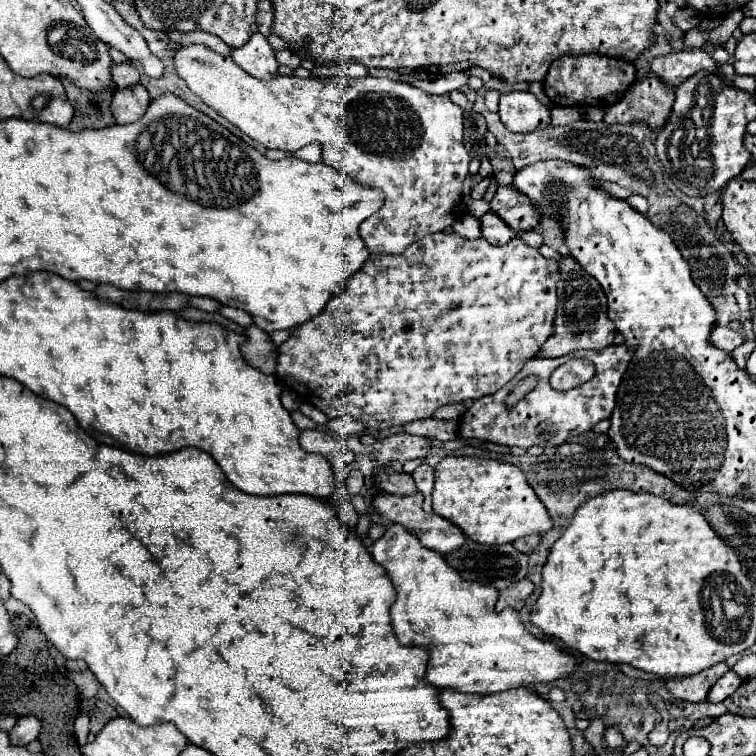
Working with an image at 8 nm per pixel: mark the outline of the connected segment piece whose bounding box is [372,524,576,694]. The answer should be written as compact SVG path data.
M392 524L382 538L372 544L374 560L386 568L394 588L396 602L390 608L392 628L400 644L422 646L428 650L430 660L426 666L426 680L436 688L454 688L458 692L470 694L494 694L518 686L532 686L536 682L554 682L566 674L574 672L576 660L552 642L542 642L524 630L518 612L512 608L504 610L504 616L496 616L494 604L498 592L490 586L478 582L466 582L460 574L448 566L444 556L424 548L420 540L408 532L404 526Z

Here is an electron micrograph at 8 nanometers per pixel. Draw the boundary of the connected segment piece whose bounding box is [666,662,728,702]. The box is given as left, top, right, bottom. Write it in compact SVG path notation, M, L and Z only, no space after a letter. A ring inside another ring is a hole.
M718 662L712 668L706 668L694 676L684 676L684 678L674 678L666 682L666 688L672 692L674 698L678 700L688 700L688 702L702 702L706 700L708 690L712 684L724 676L728 670L726 662Z

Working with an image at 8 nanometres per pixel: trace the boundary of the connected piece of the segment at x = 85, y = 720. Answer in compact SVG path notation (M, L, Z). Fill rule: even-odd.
M80 714L74 723L74 735L80 747L87 744L87 736L90 732L90 717Z

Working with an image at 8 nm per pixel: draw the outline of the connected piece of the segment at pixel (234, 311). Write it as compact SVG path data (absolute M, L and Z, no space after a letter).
M224 306L222 310L220 310L220 314L222 316L226 316L226 318L230 318L232 322L236 322L236 324L240 324L240 326L250 326L250 324L254 324L254 318L248 314L248 312L244 312L244 310L240 310L240 308L230 308L230 306Z

